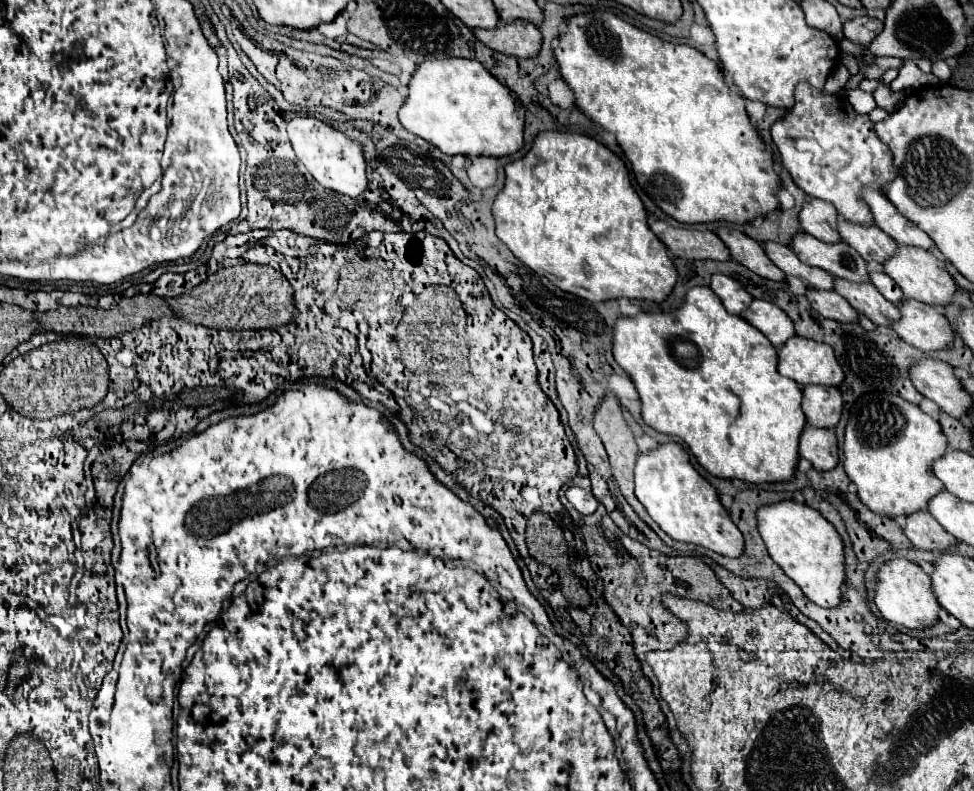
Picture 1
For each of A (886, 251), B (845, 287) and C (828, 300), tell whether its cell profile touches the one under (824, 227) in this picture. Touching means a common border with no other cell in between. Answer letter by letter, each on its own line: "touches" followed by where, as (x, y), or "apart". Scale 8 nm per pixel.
A: touches (839, 231)
B: apart
C: apart

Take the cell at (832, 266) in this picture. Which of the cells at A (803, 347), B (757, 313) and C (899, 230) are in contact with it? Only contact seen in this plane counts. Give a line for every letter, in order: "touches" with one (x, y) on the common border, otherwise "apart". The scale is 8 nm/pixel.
A: apart
B: apart
C: apart

